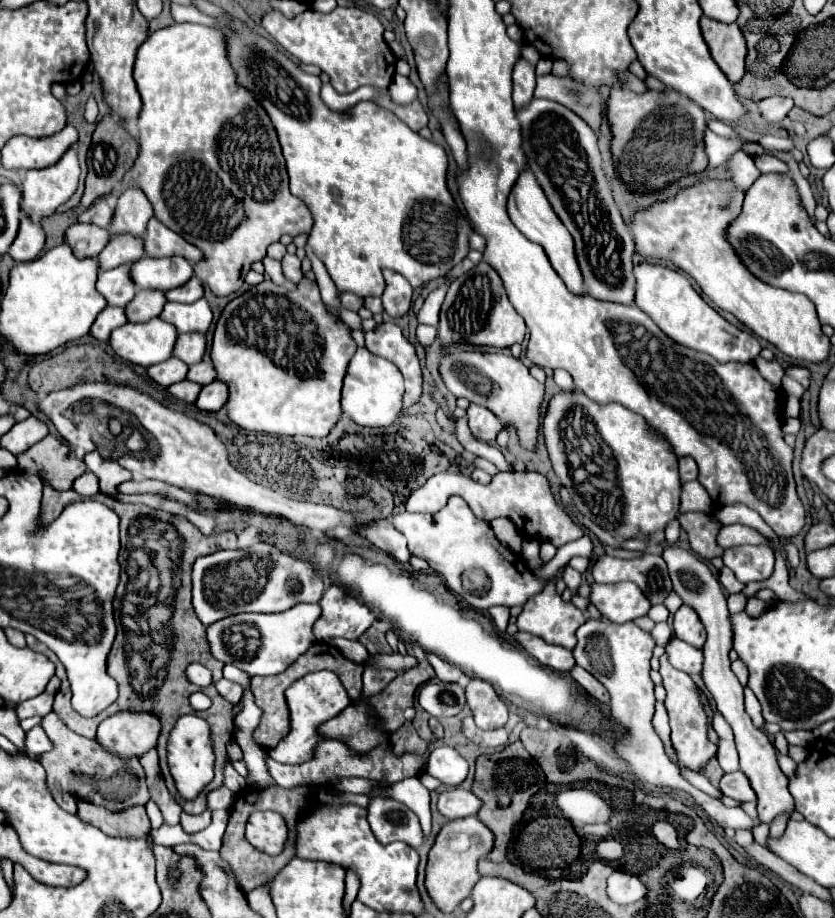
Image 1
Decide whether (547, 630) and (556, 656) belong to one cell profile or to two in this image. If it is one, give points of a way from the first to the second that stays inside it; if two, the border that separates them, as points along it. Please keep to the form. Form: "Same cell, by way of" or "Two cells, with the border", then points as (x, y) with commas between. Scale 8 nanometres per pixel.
Two cells, with the border (519, 631), (531, 633), (531, 635), (536, 635), (551, 645), (560, 645), (573, 652)

